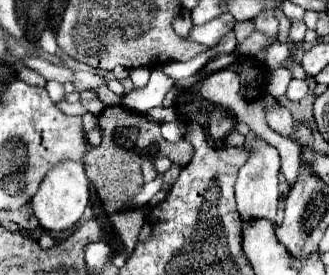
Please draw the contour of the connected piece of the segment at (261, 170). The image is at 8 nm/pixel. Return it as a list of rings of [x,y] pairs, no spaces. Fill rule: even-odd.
[[[256,137],[254,141],[248,143],[250,157],[238,171],[238,181],[236,181],[236,203],[238,203],[238,213],[242,219],[256,219],[256,217],[266,217],[276,221],[276,207],[278,207],[278,173],[280,173],[280,155],[276,147],[266,143],[264,139]]]

